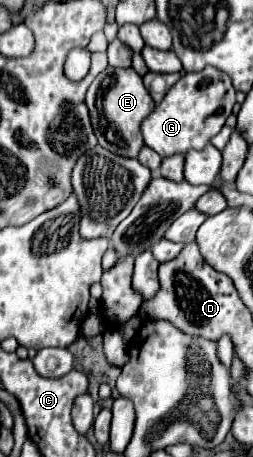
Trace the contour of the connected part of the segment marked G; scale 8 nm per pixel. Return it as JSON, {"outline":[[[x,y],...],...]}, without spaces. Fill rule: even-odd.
{"outline":[[[205,68],[201,72],[183,74],[181,80],[165,94],[163,102],[143,120],[141,134],[145,144],[161,158],[185,154],[189,150],[203,150],[209,140],[225,126],[235,104],[235,88],[225,72]]]}

